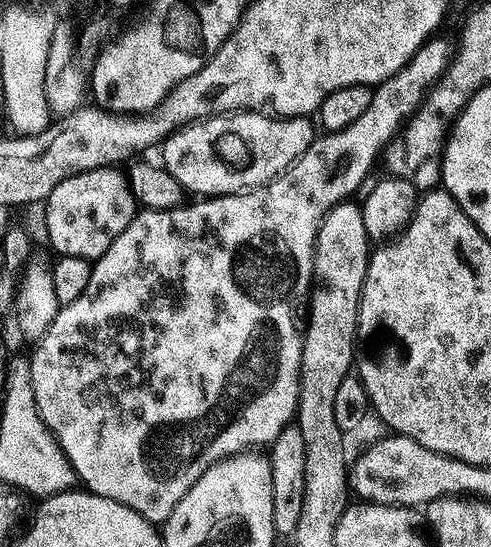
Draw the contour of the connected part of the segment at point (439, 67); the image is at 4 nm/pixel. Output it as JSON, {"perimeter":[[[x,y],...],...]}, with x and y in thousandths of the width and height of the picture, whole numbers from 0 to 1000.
{"perimeter":[[[878,68],[868,73],[868,80],[845,97],[813,126],[804,137],[790,141],[778,152],[768,154],[760,161],[762,176],[758,185],[749,190],[749,199],[741,199],[737,208],[725,221],[717,221],[717,229],[709,229],[709,236],[692,236],[690,239],[674,239],[670,243],[656,243],[642,252],[633,261],[629,272],[619,278],[607,291],[605,298],[597,298],[589,309],[574,314],[572,320],[552,329],[550,335],[536,336],[534,342],[519,342],[507,349],[497,349],[481,356],[440,356],[434,360],[411,360],[401,367],[403,371],[381,369],[377,375],[358,378],[344,378],[342,382],[326,382],[324,386],[308,386],[303,382],[289,382],[273,395],[273,402],[261,411],[261,419],[253,419],[253,426],[244,426],[244,433],[236,433],[236,441],[228,441],[228,448],[220,448],[220,455],[210,463],[202,473],[189,475],[187,481],[187,506],[179,506],[179,528],[171,528],[171,536],[163,536],[163,543],[155,543],[155,550],[147,550],[134,561],[120,561],[118,578],[106,587],[104,598],[90,609],[86,620],[75,622],[69,644],[63,645],[61,656],[57,654],[57,669],[61,673],[61,687],[65,689],[65,718],[69,731],[77,742],[81,762],[90,770],[90,777],[110,793],[126,826],[134,830],[138,843],[153,870],[163,878],[165,888],[173,896],[185,898],[189,905],[204,909],[220,909],[228,916],[244,916],[244,923],[261,923],[261,931],[277,931],[277,938],[285,938],[303,956],[316,960],[336,958],[338,949],[350,938],[354,925],[375,909],[375,901],[383,901],[383,894],[391,894],[391,887],[411,867],[415,867],[432,848],[444,846],[452,839],[466,839],[473,832],[487,828],[507,826],[511,821],[525,821],[536,814],[556,810],[558,803],[570,799],[570,792],[582,781],[593,779],[601,771],[607,755],[607,693],[615,687],[615,667],[611,662],[611,644],[615,638],[615,612],[611,611],[611,598],[599,592],[599,567],[607,561],[607,552],[621,548],[635,530],[635,512],[640,510],[640,442],[648,439],[648,420],[656,410],[658,397],[684,377],[684,373],[711,366],[713,356],[737,333],[745,327],[745,318],[762,305],[762,296],[770,291],[770,282],[792,265],[794,260],[804,260],[807,249],[819,236],[833,225],[835,218],[853,203],[866,179],[874,174],[878,161],[892,152],[894,144],[914,122],[919,110],[927,102],[927,80],[916,80],[908,71],[892,71],[894,68]]]}

